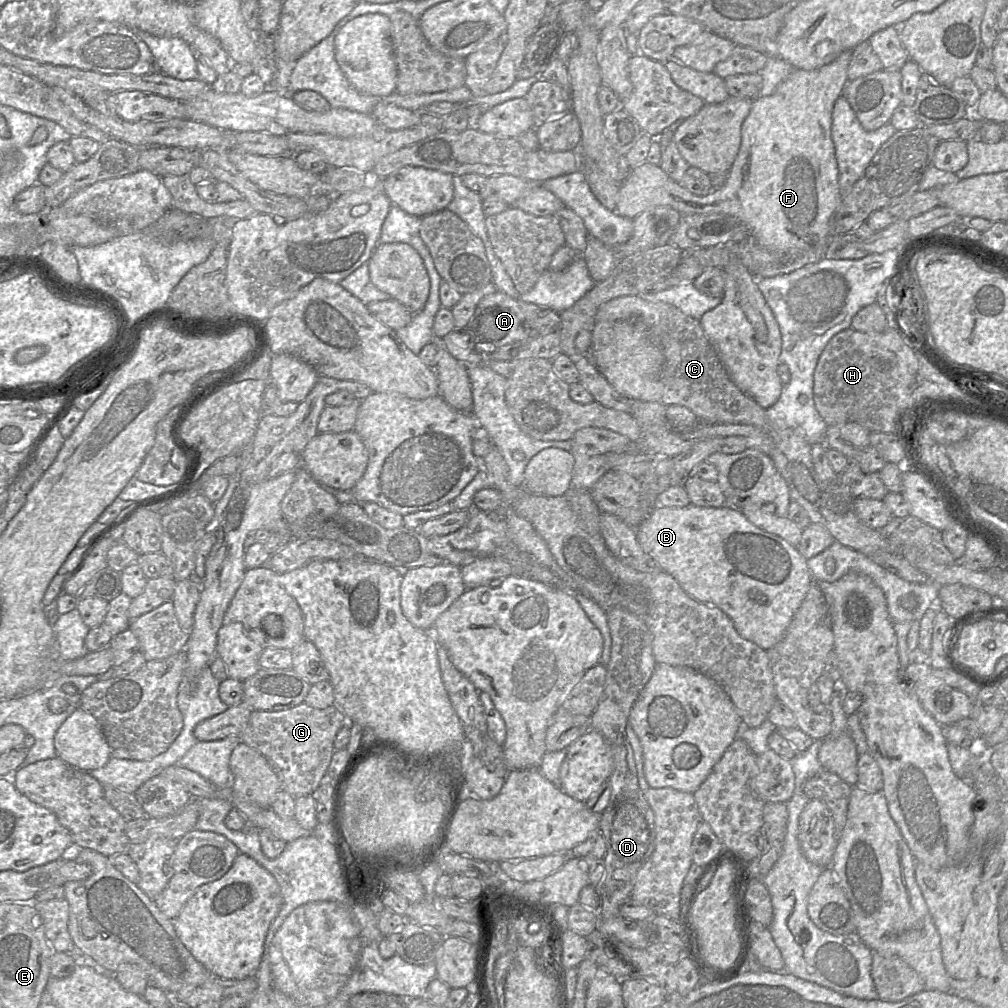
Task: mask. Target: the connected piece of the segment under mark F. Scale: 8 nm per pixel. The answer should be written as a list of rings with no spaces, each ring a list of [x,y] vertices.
[[[851,51],[842,52],[834,61],[814,70],[793,69],[789,76],[768,96],[753,100],[749,115],[741,127],[741,144],[725,183],[706,196],[697,196],[672,180],[661,168],[645,162],[630,170],[616,197],[616,212],[635,219],[644,211],[669,206],[681,215],[721,213],[736,216],[749,228],[750,238],[759,246],[785,252],[807,250],[824,245],[833,234],[832,217],[842,195],[839,170],[831,136],[835,101],[844,93]]]

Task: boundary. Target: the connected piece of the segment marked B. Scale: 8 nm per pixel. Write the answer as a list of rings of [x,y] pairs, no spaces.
[[[689,504],[682,508],[655,507],[635,530],[643,551],[671,575],[690,597],[722,610],[742,638],[766,651],[782,639],[814,581],[807,560],[795,546],[758,528],[741,510],[729,506],[715,508]]]

